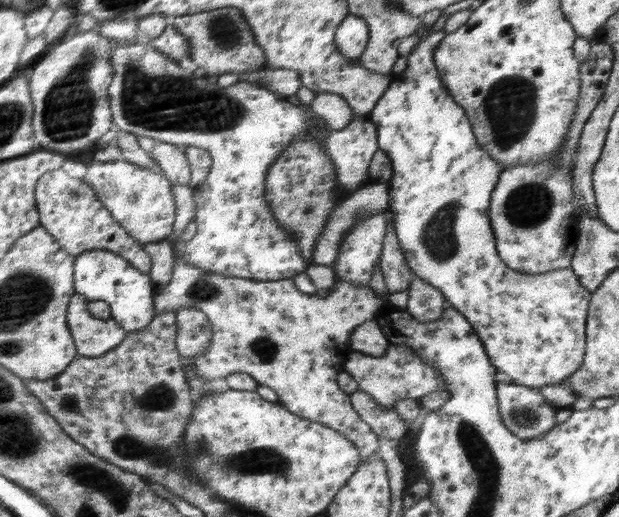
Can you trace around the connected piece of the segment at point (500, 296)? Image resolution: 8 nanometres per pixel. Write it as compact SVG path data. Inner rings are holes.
M440 29L440 31L431 33L429 37L416 44L410 51L410 54L406 56L406 69L392 75L392 85L384 92L383 97L376 104L371 117L355 118L346 128L334 131L332 139L322 144L326 147L326 153L328 153L328 157L330 157L332 165L334 165L335 174L337 174L337 182L339 182L337 192L339 194L351 194L358 191L362 187L362 182L370 178L369 166L374 153L379 148L382 151L386 151L388 157L392 159L393 172L393 178L390 184L389 209L395 213L394 222L392 223L394 223L394 231L396 231L397 238L399 238L399 244L401 250L404 252L408 267L414 271L415 275L418 275L424 281L440 289L440 292L446 297L448 305L470 320L472 326L478 332L478 337L483 341L491 362L498 370L508 374L511 382L522 384L522 386L532 386L533 389L539 389L544 385L560 383L568 375L580 368L580 365L583 364L584 356L586 356L588 344L587 321L588 314L591 311L592 293L588 292L580 284L579 278L575 275L575 271L571 267L542 274L526 274L512 270L500 258L499 252L497 252L496 238L491 227L490 198L495 193L504 166L502 166L502 163L498 163L496 158L492 158L491 154L488 154L487 150L479 145L475 131L472 130L472 122L467 117L467 111L462 109L455 99L452 98L452 95L448 93L447 87L444 86L442 78L440 78L439 70L435 66L435 53L438 44L442 42L442 38L444 38L444 30Z

